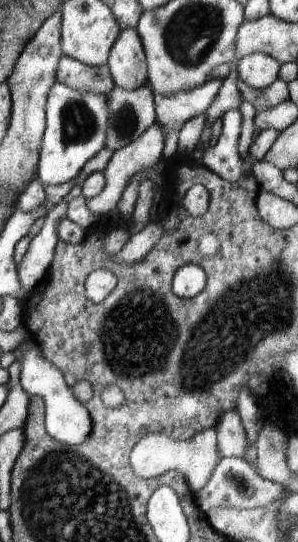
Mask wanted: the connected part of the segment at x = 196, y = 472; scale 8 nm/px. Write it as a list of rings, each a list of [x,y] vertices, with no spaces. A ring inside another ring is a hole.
[[[216,428],[204,429],[194,437],[182,441],[172,439],[170,435],[164,433],[148,433],[130,452],[129,462],[140,479],[158,477],[168,471],[180,471],[189,489],[194,493],[204,489],[206,483],[210,481],[212,473],[218,467],[218,455],[221,453],[218,451]]]

